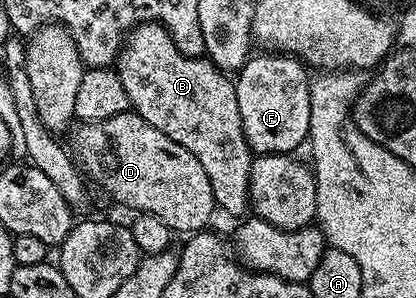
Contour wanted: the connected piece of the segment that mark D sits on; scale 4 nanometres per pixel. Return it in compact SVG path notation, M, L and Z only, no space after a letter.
M131 110L79 127L76 152L74 148L79 167L89 181L101 184L118 203L132 208L133 213L149 212L162 218L176 234L195 234L211 225L212 212L217 211L214 190L202 162L190 150L166 138L162 130L154 130L150 122Z

